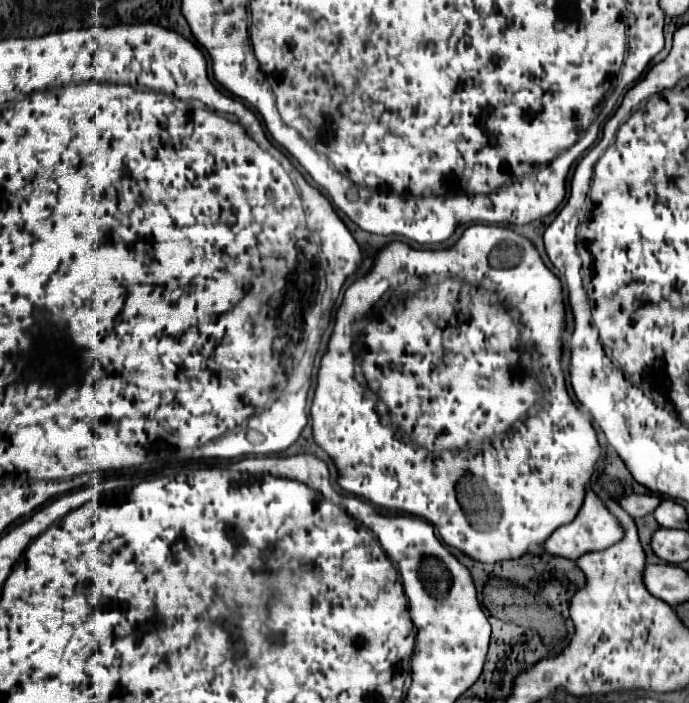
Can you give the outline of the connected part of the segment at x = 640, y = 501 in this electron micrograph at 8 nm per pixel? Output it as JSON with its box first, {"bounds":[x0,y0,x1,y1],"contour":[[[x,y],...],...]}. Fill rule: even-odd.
{"bounds":[619,493,663,517],"contour":[[[631,493],[631,495],[623,495],[619,499],[619,505],[633,517],[645,517],[649,513],[655,511],[655,507],[659,507],[663,499],[659,495],[637,495],[637,493]]]}

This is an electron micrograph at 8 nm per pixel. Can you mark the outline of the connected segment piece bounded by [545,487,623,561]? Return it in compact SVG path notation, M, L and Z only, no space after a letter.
M587 487L587 495L585 495L585 503L579 509L577 517L559 527L545 543L545 549L553 555L565 557L565 559L579 559L581 555L589 553L589 551L603 551L605 547L611 547L611 543L619 543L623 539L623 527L621 523L617 523L617 519L611 515L611 511L607 511L605 503L593 493L591 487Z

